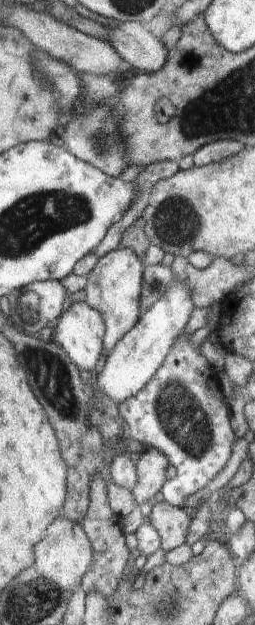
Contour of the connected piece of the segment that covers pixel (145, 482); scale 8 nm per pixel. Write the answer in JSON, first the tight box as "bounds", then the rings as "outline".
{"bounds":[131,448,169,502],"outline":[[[147,448],[137,461],[136,471],[138,481],[131,491],[137,502],[155,501],[157,493],[168,481],[166,471],[169,461],[156,448]]]}

